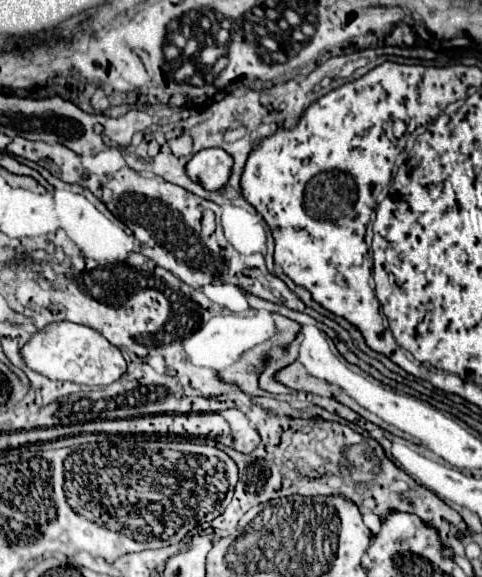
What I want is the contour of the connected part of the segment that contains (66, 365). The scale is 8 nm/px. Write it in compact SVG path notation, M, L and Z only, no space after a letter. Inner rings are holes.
M74 322L48 324L22 348L22 356L38 374L44 374L52 380L70 380L88 386L112 384L126 372L126 360L114 344L110 344L98 330Z

